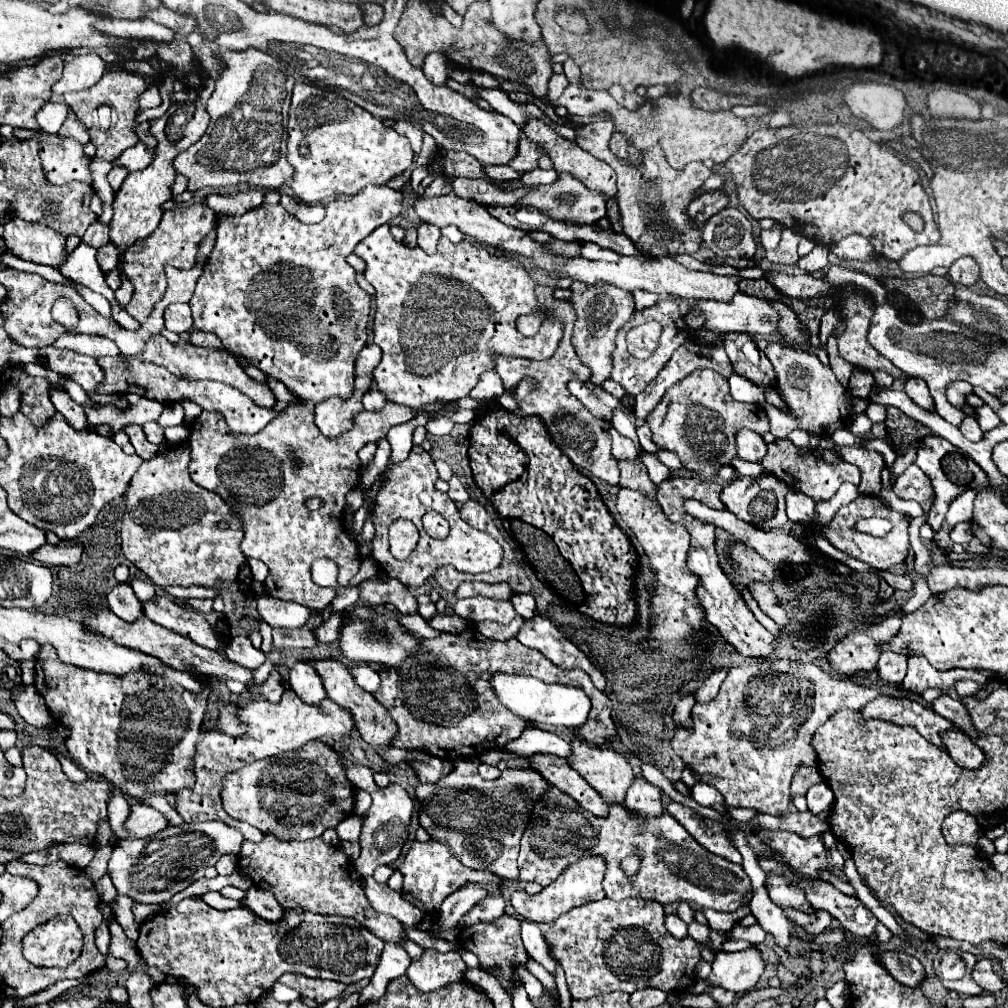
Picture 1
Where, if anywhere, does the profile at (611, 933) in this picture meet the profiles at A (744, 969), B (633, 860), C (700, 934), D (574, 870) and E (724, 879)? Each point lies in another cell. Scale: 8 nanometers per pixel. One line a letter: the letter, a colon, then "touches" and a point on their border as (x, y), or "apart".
A: touches (690, 985)
B: apart
C: touches (699, 940)
D: touches (578, 906)
E: touches (635, 897)

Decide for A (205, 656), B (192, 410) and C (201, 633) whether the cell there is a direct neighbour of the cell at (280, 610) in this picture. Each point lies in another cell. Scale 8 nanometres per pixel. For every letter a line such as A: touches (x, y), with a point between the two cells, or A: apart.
A: apart
B: apart
C: apart

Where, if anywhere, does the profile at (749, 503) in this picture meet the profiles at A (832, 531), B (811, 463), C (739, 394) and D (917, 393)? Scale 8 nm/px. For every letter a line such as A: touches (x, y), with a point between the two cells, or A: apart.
A: apart
B: touches (781, 479)
C: apart
D: apart

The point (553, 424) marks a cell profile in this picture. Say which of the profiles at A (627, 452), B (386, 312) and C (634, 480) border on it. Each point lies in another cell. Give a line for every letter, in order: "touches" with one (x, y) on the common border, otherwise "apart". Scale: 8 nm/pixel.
A: touches (611, 445)
B: touches (531, 358)
C: touches (618, 473)

